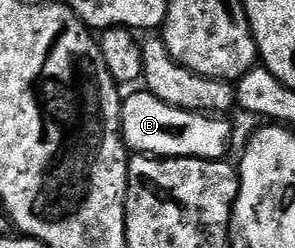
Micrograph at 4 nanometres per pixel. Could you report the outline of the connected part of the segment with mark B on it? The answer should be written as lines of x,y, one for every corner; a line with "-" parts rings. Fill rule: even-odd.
139,90
122,101
122,140
131,153
155,158
197,158
199,160
221,160
230,148
229,119
218,114
205,112
189,112
176,106
168,106
168,102
160,102
160,98
151,92

